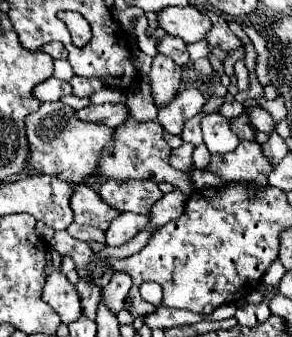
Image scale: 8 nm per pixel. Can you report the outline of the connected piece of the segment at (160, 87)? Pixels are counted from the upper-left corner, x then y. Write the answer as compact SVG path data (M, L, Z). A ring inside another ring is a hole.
M157 53L153 57L149 77L151 77L151 89L153 89L155 105L165 105L179 93L181 67L175 65L173 59Z

